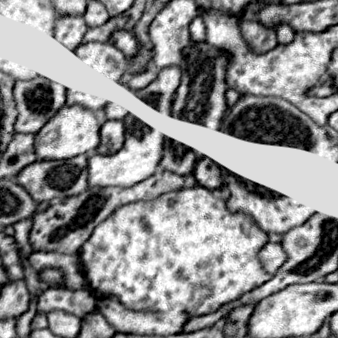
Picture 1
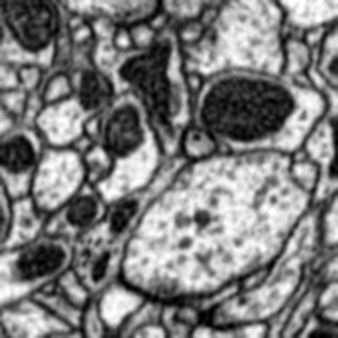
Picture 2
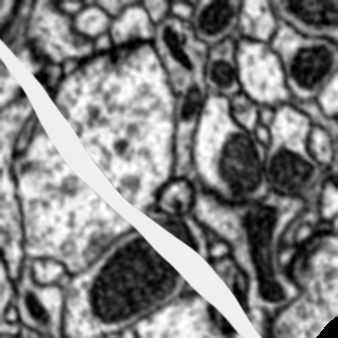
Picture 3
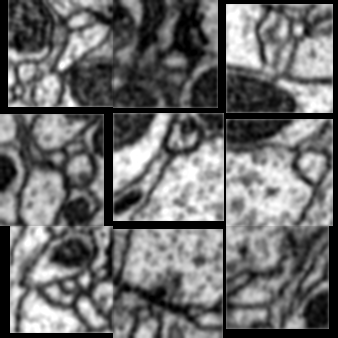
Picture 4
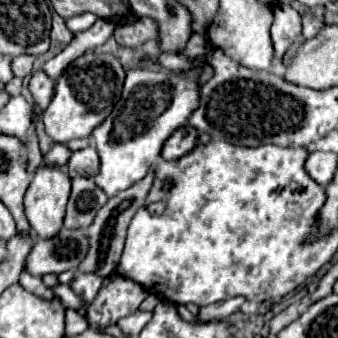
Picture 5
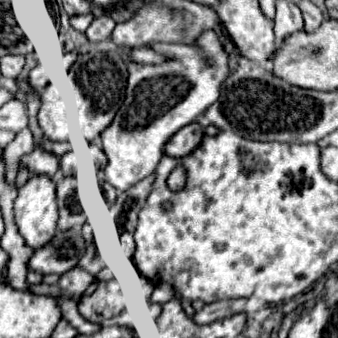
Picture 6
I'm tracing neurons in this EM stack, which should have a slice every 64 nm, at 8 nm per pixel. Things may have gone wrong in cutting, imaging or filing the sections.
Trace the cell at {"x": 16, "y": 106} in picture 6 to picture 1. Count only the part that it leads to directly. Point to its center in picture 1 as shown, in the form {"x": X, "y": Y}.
{"x": 28, "y": 14}

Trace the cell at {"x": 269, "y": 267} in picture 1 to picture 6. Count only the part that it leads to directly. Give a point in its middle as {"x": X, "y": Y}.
{"x": 335, "y": 160}

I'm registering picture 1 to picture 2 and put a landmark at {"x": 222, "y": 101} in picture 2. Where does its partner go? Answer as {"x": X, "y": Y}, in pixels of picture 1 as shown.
{"x": 255, "y": 119}

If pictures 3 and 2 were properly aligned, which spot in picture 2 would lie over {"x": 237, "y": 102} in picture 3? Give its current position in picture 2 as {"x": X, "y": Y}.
{"x": 92, "y": 176}

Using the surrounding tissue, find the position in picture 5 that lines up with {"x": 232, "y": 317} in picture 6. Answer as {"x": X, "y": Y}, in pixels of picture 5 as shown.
{"x": 224, "y": 319}

